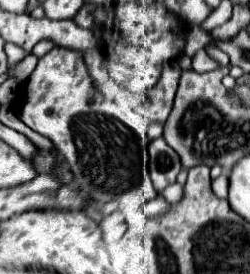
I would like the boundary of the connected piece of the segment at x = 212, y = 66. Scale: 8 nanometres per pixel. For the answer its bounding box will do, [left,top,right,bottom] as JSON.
[192,50,220,72]

